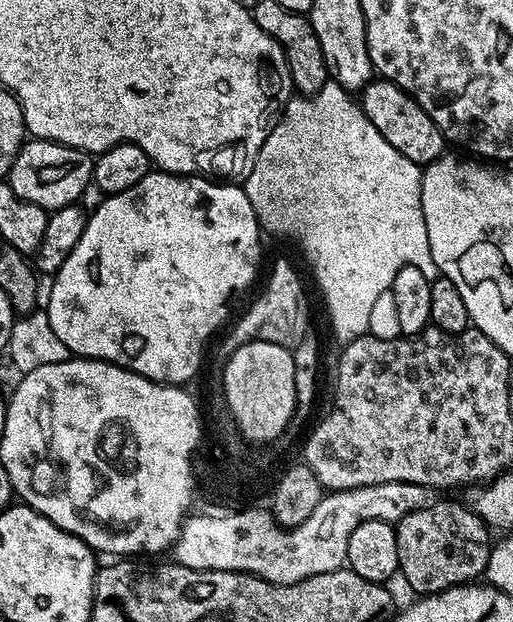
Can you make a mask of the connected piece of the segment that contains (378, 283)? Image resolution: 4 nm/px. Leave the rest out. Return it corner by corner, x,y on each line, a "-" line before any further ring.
329,82
313,96
297,95
295,99
283,105
279,120
268,132
266,142
262,142
262,150
258,150
254,166
248,171
248,175
243,177
242,187
246,198
250,198
250,206
254,206
254,214
260,221
261,229
265,233
273,232
276,236
289,236
290,239
296,240
297,246
304,251
304,256
316,275
316,284
324,295
333,334
340,342
356,340
371,329
368,327
372,324
372,311
383,296
385,299
402,266
418,266
418,270
422,270
422,274
426,274
430,281
440,276
438,266
434,262
434,254
430,254
430,238
426,234
426,218
422,214
422,168
421,165
410,162
410,158
398,154
398,150
394,150
394,146
390,146
390,142
386,142
386,138
382,138
382,134
374,130
374,122
366,118
364,109
354,99
353,93
347,92
340,84

